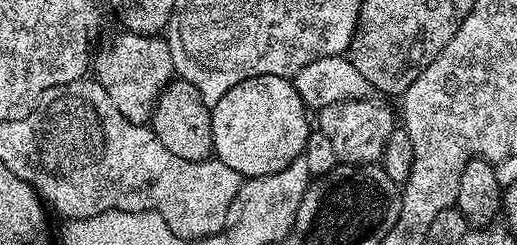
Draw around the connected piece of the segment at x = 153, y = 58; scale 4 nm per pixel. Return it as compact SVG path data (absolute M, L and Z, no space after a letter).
M127 31L121 35L111 42L107 52L93 57L92 76L104 86L108 98L112 98L112 106L116 106L128 122L149 125L160 94L176 76L172 54L161 35L141 36Z

